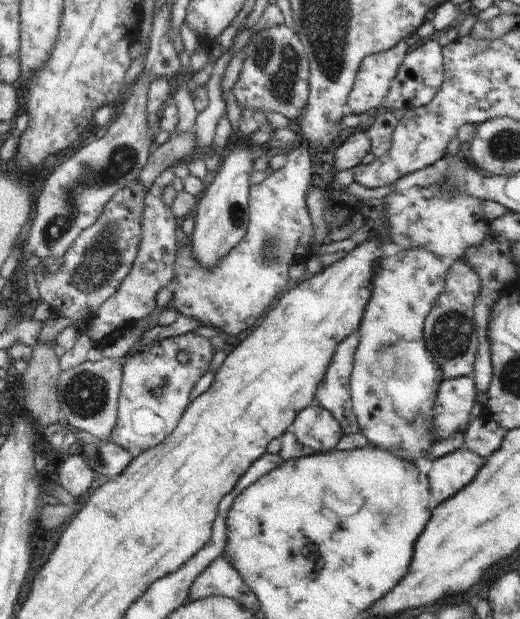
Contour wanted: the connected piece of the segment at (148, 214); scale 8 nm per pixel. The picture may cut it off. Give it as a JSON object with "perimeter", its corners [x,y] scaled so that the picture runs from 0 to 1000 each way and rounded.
{"perimeter":[[[325,271],[304,284],[298,296],[283,307],[277,317],[279,339],[271,347],[271,394],[263,405],[263,414],[248,443],[233,456],[229,468],[208,481],[171,512],[167,528],[162,536],[171,543],[171,549],[181,559],[198,564],[208,556],[217,556],[229,543],[237,543],[240,527],[254,527],[265,517],[290,511],[302,498],[302,472],[321,460],[333,449],[337,439],[338,407],[348,393],[344,376],[344,357],[333,349],[329,334],[313,326],[313,307],[319,300],[331,299],[337,289],[333,271]]]}

